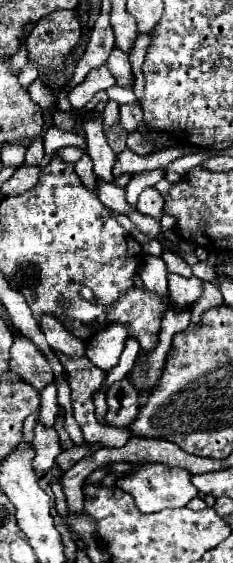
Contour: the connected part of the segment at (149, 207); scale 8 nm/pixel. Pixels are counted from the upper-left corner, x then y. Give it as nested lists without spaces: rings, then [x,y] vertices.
[[[146,187],[140,197],[138,197],[138,205],[136,209],[144,215],[150,215],[150,217],[156,217],[160,219],[162,215],[162,205],[164,205],[164,197],[156,191],[156,187]]]

